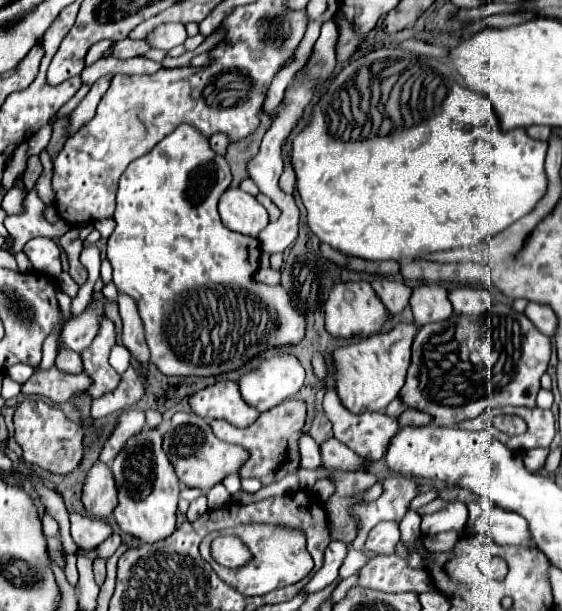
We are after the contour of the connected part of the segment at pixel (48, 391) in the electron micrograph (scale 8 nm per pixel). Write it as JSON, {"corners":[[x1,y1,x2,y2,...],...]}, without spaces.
{"corners":[[51,367,47,371,35,371,27,383,23,383,23,393,25,395,41,395,51,399,53,403,61,405,72,399,77,391,89,389,91,377,83,371,79,375,65,373,57,367]]}

